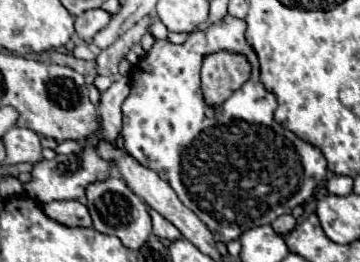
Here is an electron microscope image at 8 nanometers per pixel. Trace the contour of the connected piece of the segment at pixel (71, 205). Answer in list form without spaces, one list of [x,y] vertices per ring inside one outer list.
[[[60,200],[60,202],[48,202],[42,206],[44,212],[54,218],[56,222],[60,224],[66,224],[66,226],[86,226],[90,228],[92,226],[92,220],[90,220],[90,214],[88,214],[88,208],[78,202],[78,200]]]

